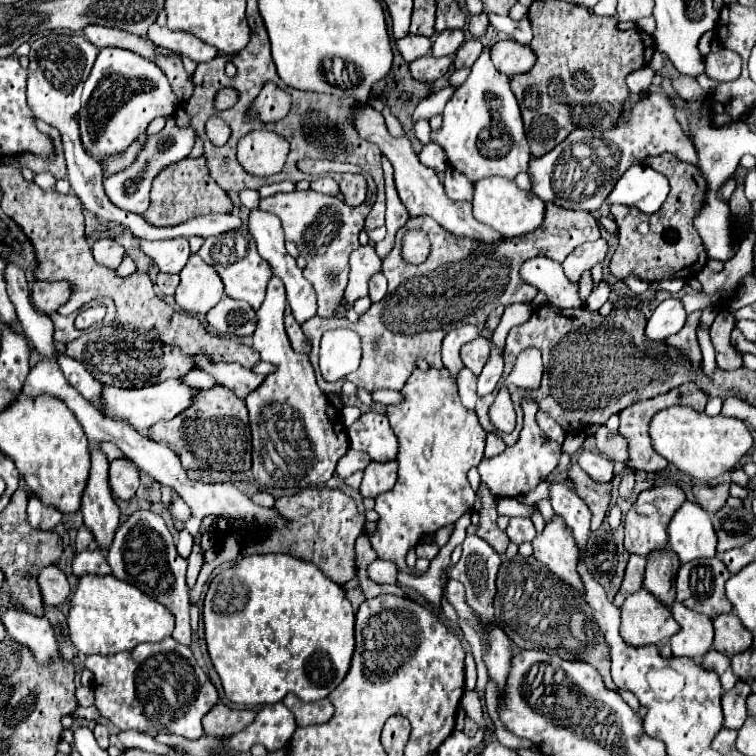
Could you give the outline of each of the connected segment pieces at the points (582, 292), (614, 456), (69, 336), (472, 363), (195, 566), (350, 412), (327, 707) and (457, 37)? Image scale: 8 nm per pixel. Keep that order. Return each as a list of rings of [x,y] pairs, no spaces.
[[[586,271],[585,273],[583,273],[581,279],[579,280],[579,290],[578,290],[579,296],[583,304],[591,294],[592,290],[593,290],[593,279],[591,276],[591,272]]]
[[[601,427],[595,433],[595,443],[601,453],[605,453],[611,461],[623,461],[627,463],[627,443],[619,433],[609,433],[605,427]]]
[[[51,315],[51,319],[55,321],[55,341],[61,343],[71,343],[73,339],[79,337],[79,331],[75,331],[74,319],[75,315],[63,317],[63,315]]]
[[[477,337],[477,339],[469,341],[467,345],[463,345],[461,355],[463,355],[467,369],[471,369],[475,375],[479,375],[491,355],[491,341],[485,337]]]
[[[195,545],[195,547],[193,547],[193,551],[191,551],[191,555],[189,555],[189,569],[187,569],[187,583],[189,583],[189,587],[193,587],[193,585],[195,585],[195,581],[197,581],[197,575],[199,575],[199,571],[201,571],[201,567],[203,567],[201,547],[199,547],[199,545]]]
[[[345,405],[343,411],[341,411],[341,417],[343,417],[345,427],[351,427],[351,425],[361,417],[361,411],[359,411],[359,407],[355,407],[355,405]]]
[[[285,695],[283,705],[295,715],[295,721],[297,721],[299,727],[325,723],[333,715],[333,705],[329,703],[329,699],[321,699],[321,701],[313,701],[313,703],[303,703],[295,695]]]
[[[449,29],[449,31],[443,31],[435,37],[433,41],[433,49],[431,49],[431,55],[435,57],[443,57],[443,55],[455,55],[457,49],[463,45],[465,37],[463,37],[463,31],[461,29]]]

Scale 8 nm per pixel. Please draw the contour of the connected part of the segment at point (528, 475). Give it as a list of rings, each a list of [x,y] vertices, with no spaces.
[[[529,399],[521,401],[521,405],[525,411],[525,425],[521,429],[517,443],[491,459],[483,459],[477,467],[481,473],[481,481],[491,489],[495,497],[519,497],[533,491],[557,467],[561,457],[561,445],[547,439],[545,433],[535,423],[535,413],[539,411],[539,407]]]

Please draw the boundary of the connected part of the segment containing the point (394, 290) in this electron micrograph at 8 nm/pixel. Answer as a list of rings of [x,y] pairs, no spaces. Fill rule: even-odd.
[[[547,203],[545,221],[543,221],[543,225],[541,225],[535,233],[529,233],[527,237],[503,239],[499,245],[483,245],[483,243],[475,243],[475,241],[459,239],[459,237],[455,237],[455,235],[447,233],[443,227],[439,227],[439,223],[435,223],[431,217],[411,217],[411,219],[407,221],[405,229],[419,229],[419,231],[427,233],[427,237],[429,237],[429,241],[431,241],[431,251],[429,251],[427,261],[423,261],[423,263],[419,263],[419,265],[409,265],[409,263],[403,259],[403,255],[401,255],[403,235],[397,235],[397,237],[395,237],[395,247],[393,247],[393,251],[389,253],[389,257],[385,257],[385,259],[383,259],[383,275],[389,279],[389,291],[387,291],[387,297],[383,297],[383,301],[379,301],[379,303],[371,305],[371,309],[369,309],[365,315],[361,315],[357,323],[349,323],[347,319],[341,319],[341,317],[323,319],[323,317],[319,317],[319,315],[315,315],[315,317],[311,317],[309,321],[305,321],[305,323],[303,323],[303,331],[305,331],[305,335],[309,337],[309,341],[311,341],[311,345],[313,345],[313,351],[311,351],[311,363],[313,363],[317,383],[319,383],[321,391],[325,391],[325,393],[341,393],[343,379],[345,379],[345,381],[355,383],[355,385],[357,385],[357,387],[361,387],[361,389],[367,389],[369,393],[379,391],[379,389],[397,389],[397,391],[399,391],[399,389],[403,389],[403,385],[405,385],[405,381],[411,377],[411,373],[417,369],[417,359],[425,359],[425,361],[427,361],[431,367],[435,367],[435,369],[443,369],[443,361],[441,361],[441,341],[443,341],[443,337],[445,337],[451,329],[455,329],[455,327],[459,327],[459,325],[469,325],[469,323],[471,323],[471,325],[483,325],[483,323],[487,321],[487,317],[489,317],[489,315],[491,315],[499,305],[507,307],[507,305],[511,305],[511,303],[531,303],[531,301],[535,299],[537,289],[535,289],[535,287],[531,287],[531,285],[527,285],[525,281],[519,281],[519,261],[523,261],[523,259],[527,259],[527,257],[533,257],[533,255],[545,255],[545,257],[551,257],[551,259],[555,259],[555,261],[561,261],[561,263],[563,263],[563,261],[565,261],[565,257],[567,257],[567,255],[569,255],[577,245],[581,245],[581,243],[585,243],[585,241],[597,241],[597,239],[599,239],[599,223],[595,221],[595,217],[593,217],[591,213],[585,213],[585,211],[567,211],[567,209],[563,209],[563,207],[555,205],[555,203]],[[333,327],[345,327],[345,329],[353,329],[355,333],[359,333],[361,343],[363,343],[363,359],[361,359],[361,365],[359,365],[359,369],[357,369],[355,373],[351,373],[351,375],[347,375],[347,377],[343,377],[343,379],[339,379],[339,381],[335,381],[335,383],[329,383],[329,381],[325,381],[325,379],[321,377],[321,371],[319,369],[319,350],[323,333],[325,333],[327,329],[333,329]]]

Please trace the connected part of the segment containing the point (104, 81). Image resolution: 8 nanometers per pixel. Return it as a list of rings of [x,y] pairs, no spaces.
[[[105,47],[99,51],[91,75],[83,87],[79,111],[83,147],[91,151],[97,161],[103,161],[107,155],[123,153],[155,117],[171,115],[177,103],[179,101],[171,91],[167,77],[153,61],[127,49]]]

